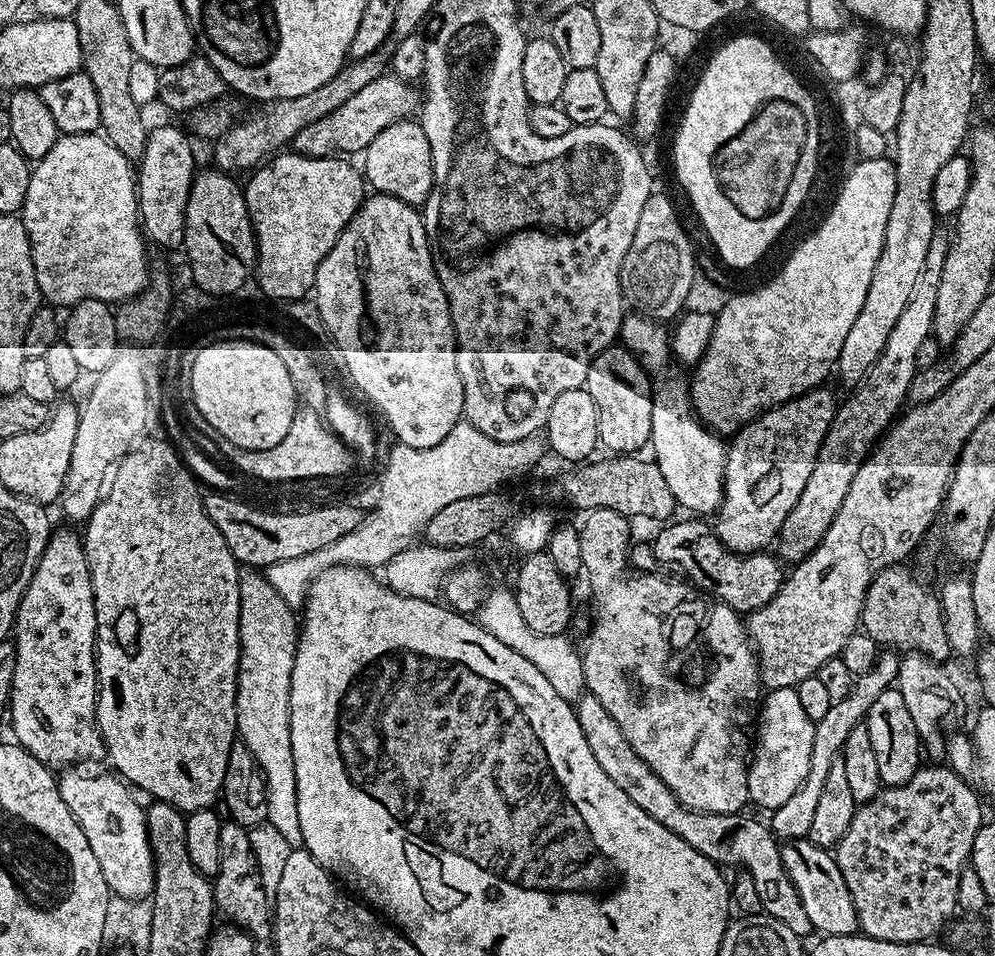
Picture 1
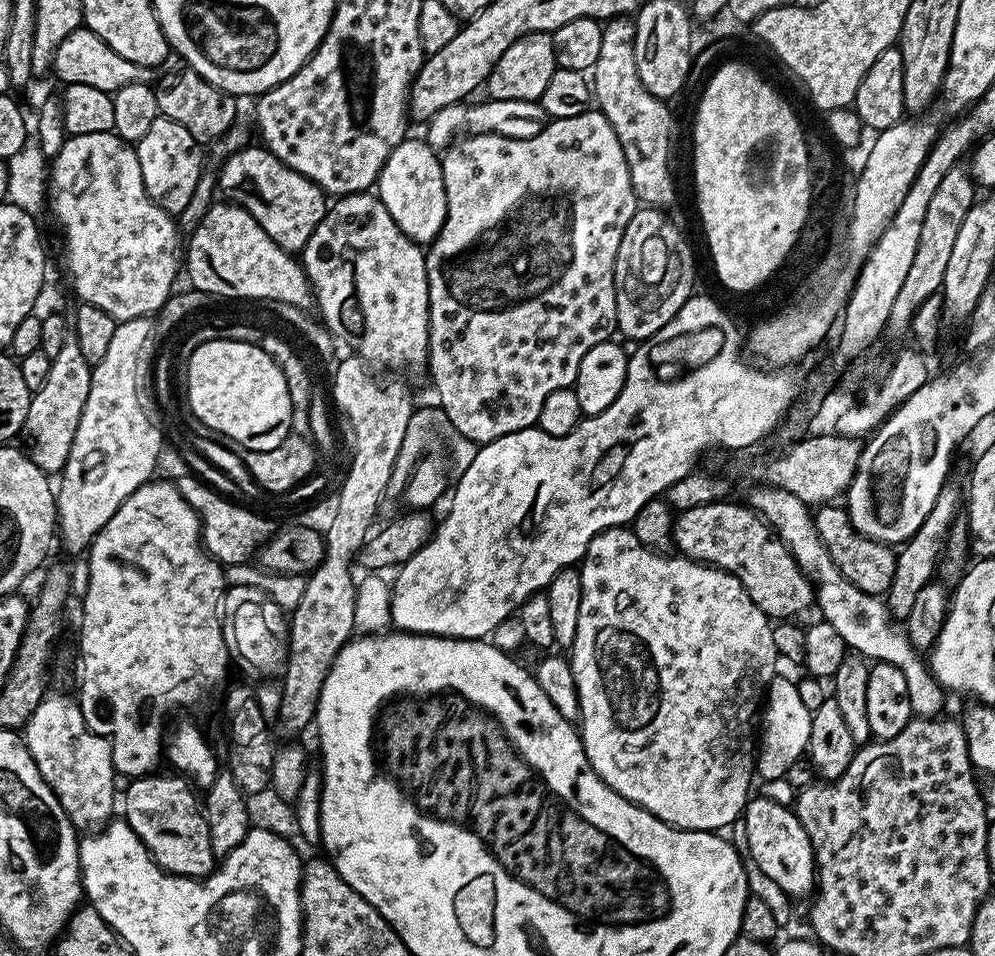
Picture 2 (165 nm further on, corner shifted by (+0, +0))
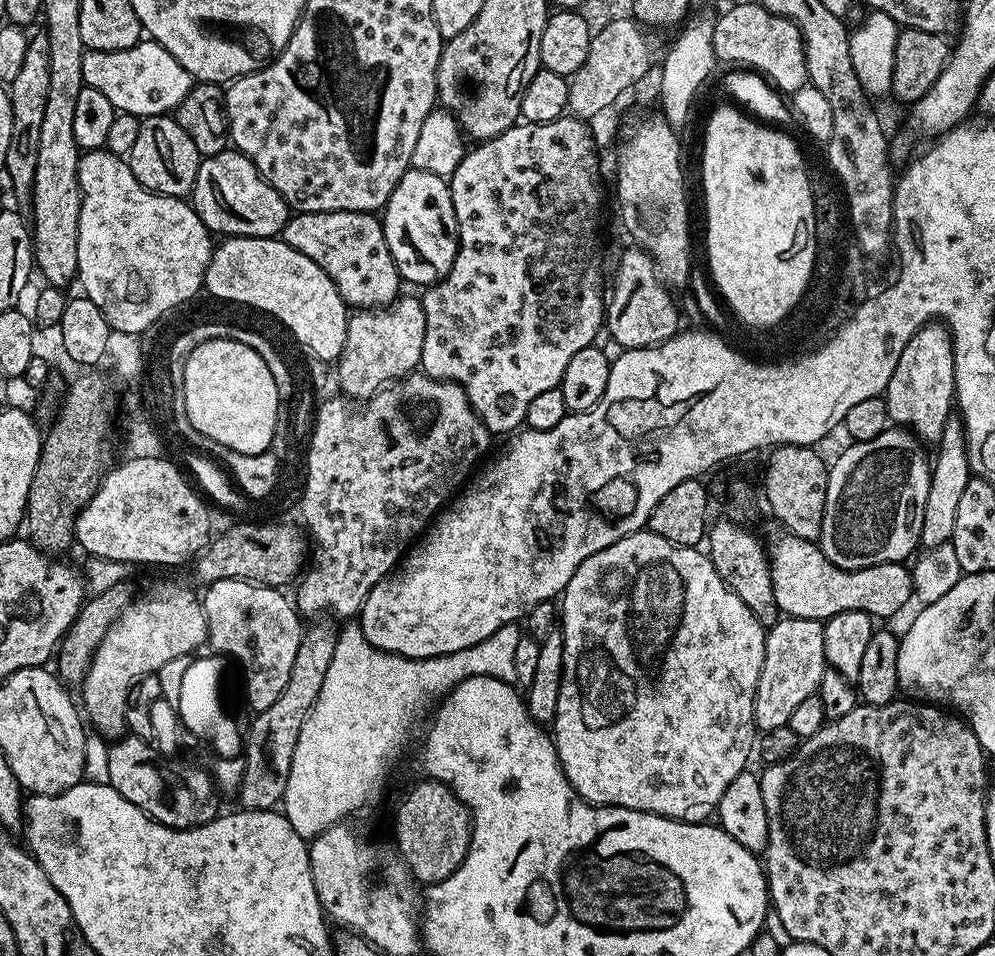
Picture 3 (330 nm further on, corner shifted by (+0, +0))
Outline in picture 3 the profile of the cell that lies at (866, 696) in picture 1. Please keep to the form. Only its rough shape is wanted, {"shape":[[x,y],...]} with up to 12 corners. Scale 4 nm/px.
{"shape":[[946,418],[930,468],[923,549],[951,541],[972,478],[964,422]]}

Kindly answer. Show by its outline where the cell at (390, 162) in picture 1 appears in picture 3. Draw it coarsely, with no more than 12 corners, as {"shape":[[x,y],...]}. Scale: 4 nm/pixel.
{"shape":[[409,167],[382,209],[401,281],[454,266],[445,177]]}

